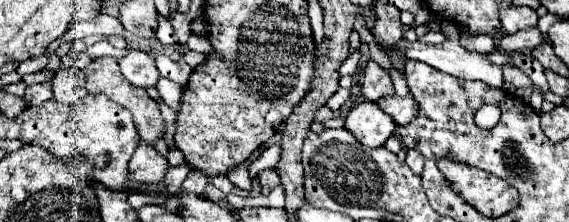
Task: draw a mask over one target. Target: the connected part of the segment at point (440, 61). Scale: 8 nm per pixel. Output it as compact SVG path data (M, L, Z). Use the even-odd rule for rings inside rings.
M445 21L445 43L441 45L431 45L431 43L419 43L419 41L407 41L407 39L401 39L397 45L395 45L395 51L397 53L403 53L407 59L417 59L417 61L423 61L443 73L449 73L453 77L461 77L461 79L479 79L491 87L503 87L503 73L501 73L501 67L499 65L493 65L487 61L487 57L483 53L477 53L477 51L469 51L461 45L461 39L459 39L459 29L457 25L453 25L451 21Z

